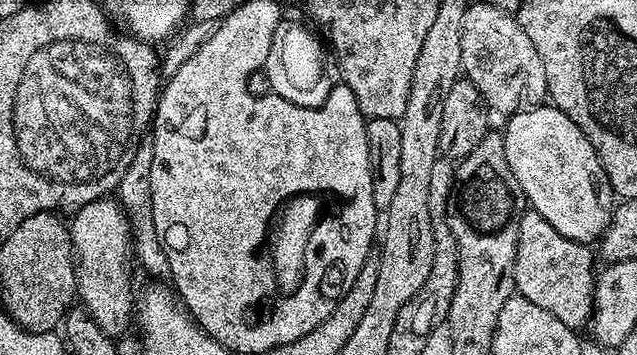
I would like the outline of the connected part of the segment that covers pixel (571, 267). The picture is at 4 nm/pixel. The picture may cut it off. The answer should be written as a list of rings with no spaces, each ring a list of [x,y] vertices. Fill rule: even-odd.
[[[525,211],[518,226],[518,250],[512,264],[515,291],[519,296],[534,302],[534,306],[542,306],[542,310],[550,310],[550,314],[566,322],[566,326],[580,330],[592,319],[598,275],[596,264],[597,257],[589,245],[558,234],[542,214]]]

